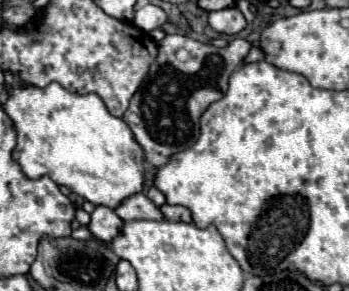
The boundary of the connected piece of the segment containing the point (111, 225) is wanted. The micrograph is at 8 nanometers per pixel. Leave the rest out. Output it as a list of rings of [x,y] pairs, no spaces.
[[[95,207],[95,211],[91,213],[91,223],[89,223],[89,229],[91,233],[103,241],[103,243],[111,243],[113,237],[117,235],[117,231],[121,229],[123,221],[117,217],[117,213],[109,207]]]

